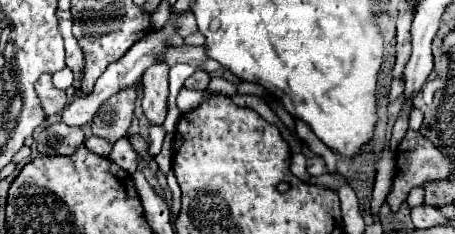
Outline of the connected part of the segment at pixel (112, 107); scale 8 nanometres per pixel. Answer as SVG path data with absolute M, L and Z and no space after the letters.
M128 86L122 92L108 98L98 108L98 112L94 114L92 134L108 140L110 144L124 138L128 132L128 126L132 122L134 100L136 100L136 88L134 86Z

